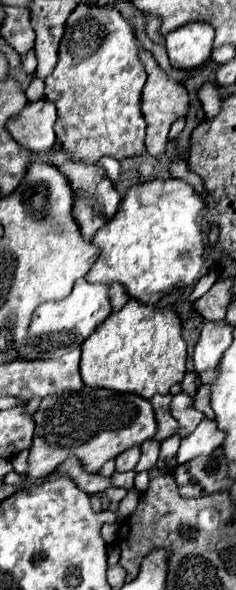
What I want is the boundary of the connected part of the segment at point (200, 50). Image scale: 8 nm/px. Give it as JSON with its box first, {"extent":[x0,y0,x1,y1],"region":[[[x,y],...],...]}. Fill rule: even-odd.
{"extent":[165,23,215,71],"region":[[[189,23],[165,35],[169,61],[175,69],[191,71],[201,67],[211,57],[215,31],[207,23]]]}

